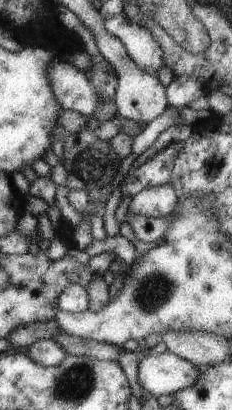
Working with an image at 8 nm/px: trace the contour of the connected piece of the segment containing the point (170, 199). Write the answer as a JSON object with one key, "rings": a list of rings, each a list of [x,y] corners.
{"rings":[[[147,186],[134,197],[133,208],[137,216],[157,218],[168,214],[175,202],[176,196],[171,186]]]}

